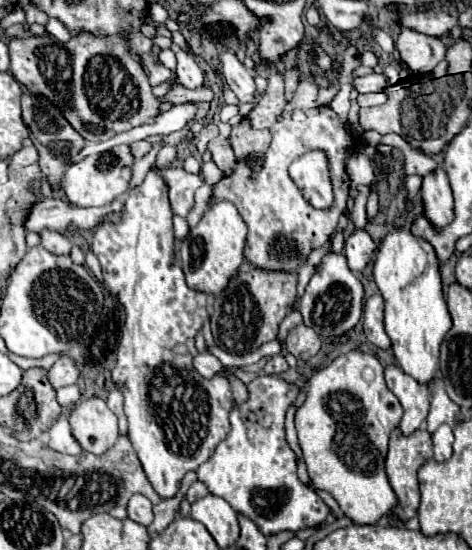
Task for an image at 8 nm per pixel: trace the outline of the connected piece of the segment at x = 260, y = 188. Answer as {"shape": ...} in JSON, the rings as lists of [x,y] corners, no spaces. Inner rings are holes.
{"shape":[[[328,106],[304,110],[304,120],[292,120],[292,114],[284,114],[282,122],[274,122],[274,136],[270,142],[268,152],[264,154],[262,168],[256,172],[256,180],[252,180],[252,164],[250,160],[238,160],[232,168],[232,174],[214,184],[214,194],[210,200],[210,206],[222,200],[232,202],[244,222],[248,224],[248,240],[244,256],[250,264],[254,264],[260,270],[280,270],[294,274],[296,268],[300,268],[310,252],[314,250],[312,240],[320,238],[322,244],[330,240],[338,226],[338,216],[342,216],[347,207],[348,190],[350,190],[350,178],[346,172],[348,158],[356,150],[356,140],[352,132],[346,130],[344,122],[336,116],[336,112]],[[322,148],[332,158],[332,178],[334,178],[334,194],[336,202],[330,210],[314,210],[296,188],[294,180],[288,176],[288,166],[302,156],[308,150]]]}

